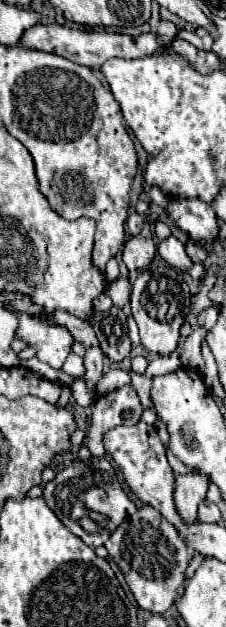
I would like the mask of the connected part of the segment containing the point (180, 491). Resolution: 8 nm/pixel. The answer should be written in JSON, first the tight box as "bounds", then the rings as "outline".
{"bounds":[175,472,209,522],"outline":[[[187,472],[177,474],[175,478],[175,506],[185,522],[197,520],[197,506],[205,500],[209,488],[209,474],[205,472]]]}

